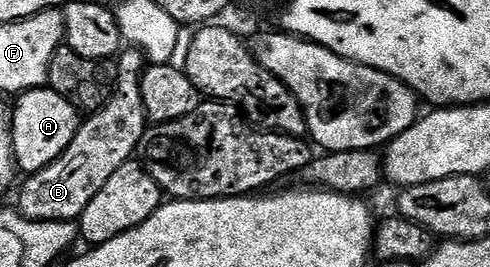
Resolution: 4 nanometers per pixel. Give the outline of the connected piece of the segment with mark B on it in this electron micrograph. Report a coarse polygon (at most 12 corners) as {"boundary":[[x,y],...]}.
{"boundary":[[143,51],[56,162],[18,187],[31,222],[79,219],[149,129]]}

